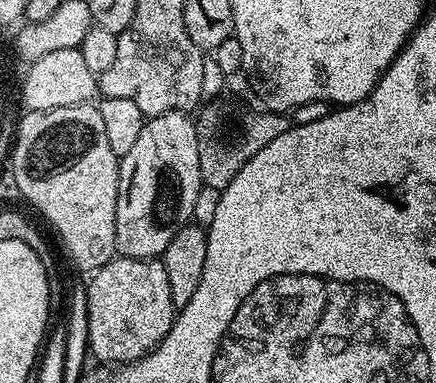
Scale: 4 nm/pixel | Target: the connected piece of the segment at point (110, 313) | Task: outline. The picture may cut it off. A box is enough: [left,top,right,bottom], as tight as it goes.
[86,257,177,365]

